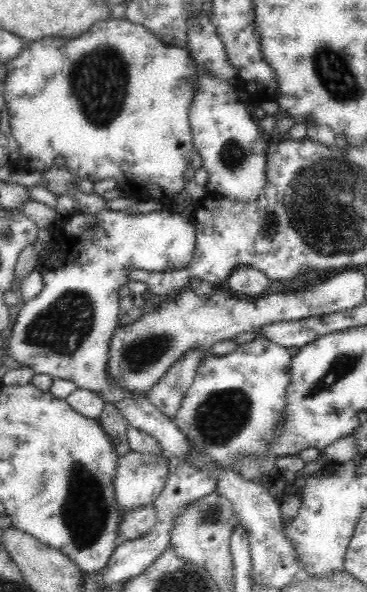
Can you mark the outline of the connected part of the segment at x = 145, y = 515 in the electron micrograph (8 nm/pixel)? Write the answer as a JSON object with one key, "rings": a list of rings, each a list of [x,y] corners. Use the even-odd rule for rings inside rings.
{"rings":[[[152,505],[132,507],[124,511],[119,524],[122,540],[142,538],[156,524],[156,509]]]}

